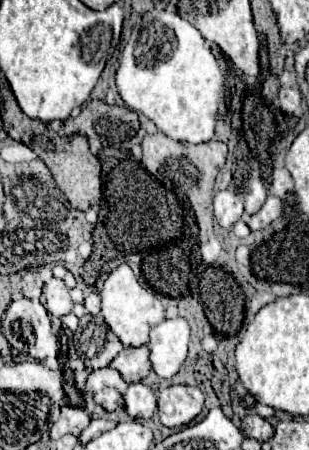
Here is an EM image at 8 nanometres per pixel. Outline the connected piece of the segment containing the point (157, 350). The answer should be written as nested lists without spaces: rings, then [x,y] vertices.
[[[185,318],[163,320],[151,328],[151,340],[147,344],[151,350],[151,364],[157,376],[171,378],[179,372],[183,360],[187,358],[189,346],[189,324]]]

